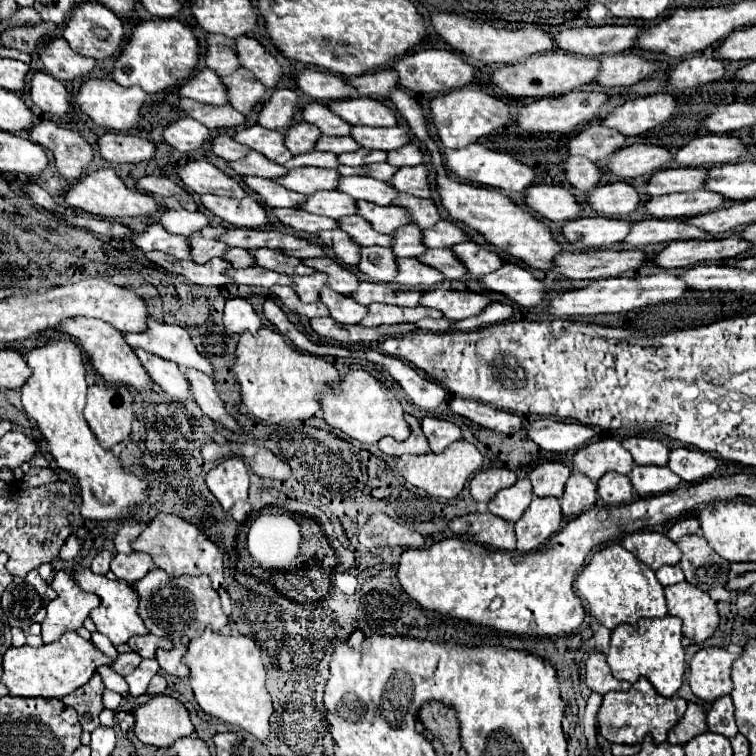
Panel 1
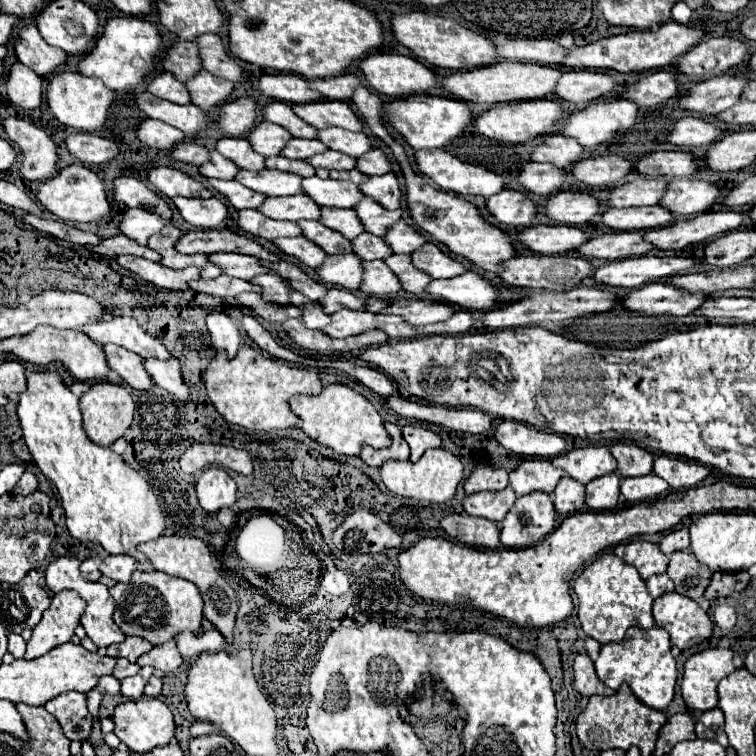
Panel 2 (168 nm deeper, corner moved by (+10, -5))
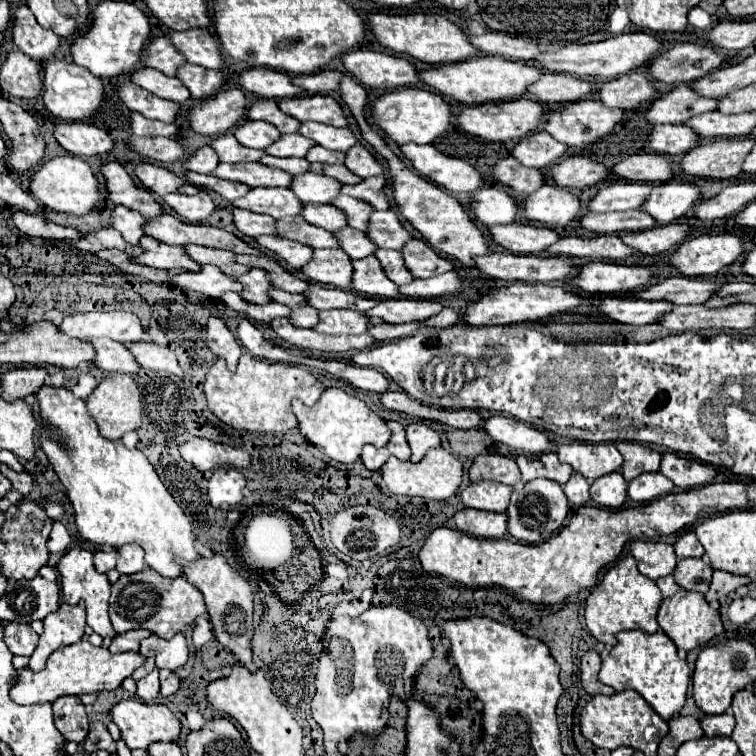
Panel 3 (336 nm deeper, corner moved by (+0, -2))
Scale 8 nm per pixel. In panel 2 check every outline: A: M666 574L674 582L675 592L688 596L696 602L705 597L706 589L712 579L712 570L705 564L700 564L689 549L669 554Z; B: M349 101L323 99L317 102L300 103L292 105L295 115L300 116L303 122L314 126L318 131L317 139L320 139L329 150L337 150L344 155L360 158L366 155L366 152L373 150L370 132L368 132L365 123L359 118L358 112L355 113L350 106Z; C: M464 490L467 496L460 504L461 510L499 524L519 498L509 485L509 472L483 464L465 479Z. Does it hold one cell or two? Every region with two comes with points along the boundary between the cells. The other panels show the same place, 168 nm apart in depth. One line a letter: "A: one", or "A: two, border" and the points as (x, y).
A: one
B: two, border (319, 130), (331, 126), (343, 127), (352, 131), (366, 130)
C: two, border (509, 485), (502, 489), (479, 491), (467, 495)

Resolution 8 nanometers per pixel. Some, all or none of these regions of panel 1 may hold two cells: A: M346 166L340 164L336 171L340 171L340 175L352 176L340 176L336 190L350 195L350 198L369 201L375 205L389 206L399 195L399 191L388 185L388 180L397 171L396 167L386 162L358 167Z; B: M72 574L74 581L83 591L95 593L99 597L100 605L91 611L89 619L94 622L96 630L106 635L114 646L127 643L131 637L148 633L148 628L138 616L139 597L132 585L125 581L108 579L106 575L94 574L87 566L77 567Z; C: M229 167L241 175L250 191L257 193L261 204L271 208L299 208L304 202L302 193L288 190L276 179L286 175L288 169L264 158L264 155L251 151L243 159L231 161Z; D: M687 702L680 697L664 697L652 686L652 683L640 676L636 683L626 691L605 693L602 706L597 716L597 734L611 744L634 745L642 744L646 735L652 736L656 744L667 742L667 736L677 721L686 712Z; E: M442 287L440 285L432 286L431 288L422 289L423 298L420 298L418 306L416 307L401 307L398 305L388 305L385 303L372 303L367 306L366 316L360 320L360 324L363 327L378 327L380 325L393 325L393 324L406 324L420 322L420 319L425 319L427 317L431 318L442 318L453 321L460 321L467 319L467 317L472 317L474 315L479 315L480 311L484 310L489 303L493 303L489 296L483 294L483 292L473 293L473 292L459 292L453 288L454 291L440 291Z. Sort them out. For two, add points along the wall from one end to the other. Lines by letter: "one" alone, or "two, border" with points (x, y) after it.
A: two, border (352, 176), (371, 176), (387, 182)
B: one
C: two, border (243, 178), (246, 175), (254, 175), (275, 180)
D: one
E: two, border (418, 306), (435, 308), (442, 316)

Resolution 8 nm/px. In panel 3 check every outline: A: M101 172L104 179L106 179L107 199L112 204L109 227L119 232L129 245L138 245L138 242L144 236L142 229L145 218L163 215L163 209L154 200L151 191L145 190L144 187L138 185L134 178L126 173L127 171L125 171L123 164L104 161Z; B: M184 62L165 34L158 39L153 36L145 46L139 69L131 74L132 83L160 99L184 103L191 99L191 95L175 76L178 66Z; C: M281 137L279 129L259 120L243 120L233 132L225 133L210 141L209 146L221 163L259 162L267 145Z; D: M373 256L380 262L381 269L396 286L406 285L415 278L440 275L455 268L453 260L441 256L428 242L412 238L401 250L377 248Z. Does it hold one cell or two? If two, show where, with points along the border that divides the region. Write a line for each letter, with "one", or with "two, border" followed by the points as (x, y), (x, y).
A: two, border (112, 205), (116, 203), (136, 210), (144, 218)
B: two, border (140, 65), (145, 65), (169, 76), (174, 76)
C: two, border (233, 132), (232, 135), (241, 144), (262, 150)
D: two, border (399, 250), (404, 267), (414, 278)

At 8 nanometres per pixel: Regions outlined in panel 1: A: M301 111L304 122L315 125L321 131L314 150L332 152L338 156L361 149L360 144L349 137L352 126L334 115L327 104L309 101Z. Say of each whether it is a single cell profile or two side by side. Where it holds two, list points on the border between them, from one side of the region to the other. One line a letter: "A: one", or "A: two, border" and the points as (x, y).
A: two, border (320, 134), (334, 135), (348, 136)

